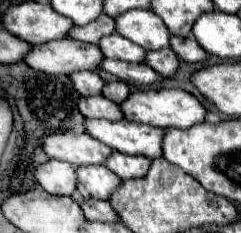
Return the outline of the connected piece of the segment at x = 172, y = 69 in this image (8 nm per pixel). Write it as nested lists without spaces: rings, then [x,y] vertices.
[[[169,47],[159,49],[155,53],[147,53],[145,63],[149,67],[153,67],[157,73],[163,73],[163,77],[173,77],[177,73],[177,69],[179,69],[179,57]]]

